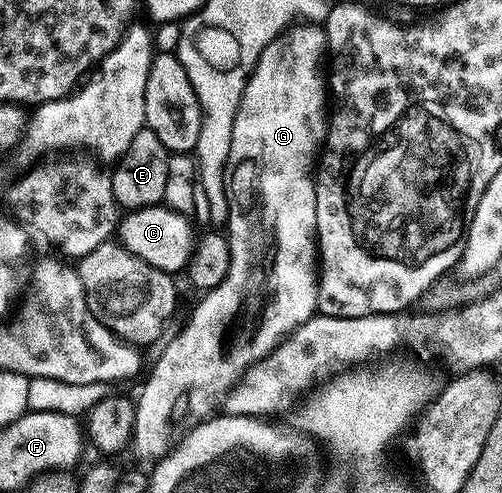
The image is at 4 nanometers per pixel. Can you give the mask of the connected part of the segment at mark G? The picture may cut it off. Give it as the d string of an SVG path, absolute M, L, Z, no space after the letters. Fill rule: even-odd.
M295 23L286 29L282 35L277 36L267 48L260 54L248 82L244 86L244 94L240 98L240 106L236 110L236 122L232 122L232 146L228 150L226 159L226 192L230 196L230 219L228 221L228 239L230 242L230 265L228 274L220 286L209 289L206 296L191 312L186 320L186 325L179 330L178 336L169 337L166 340L164 350L153 361L150 368L150 377L142 388L142 393L136 396L134 409L134 438L132 441L132 453L138 460L150 460L157 462L166 453L179 444L199 422L209 420L215 415L217 406L223 399L224 393L247 372L253 364L260 362L273 350L281 340L292 330L296 330L308 318L312 318L318 312L318 278L320 275L320 261L318 259L318 231L316 230L316 190L314 189L314 176L316 157L323 147L328 127L328 76L324 71L324 61L327 59L326 30L321 23L302 24Z

